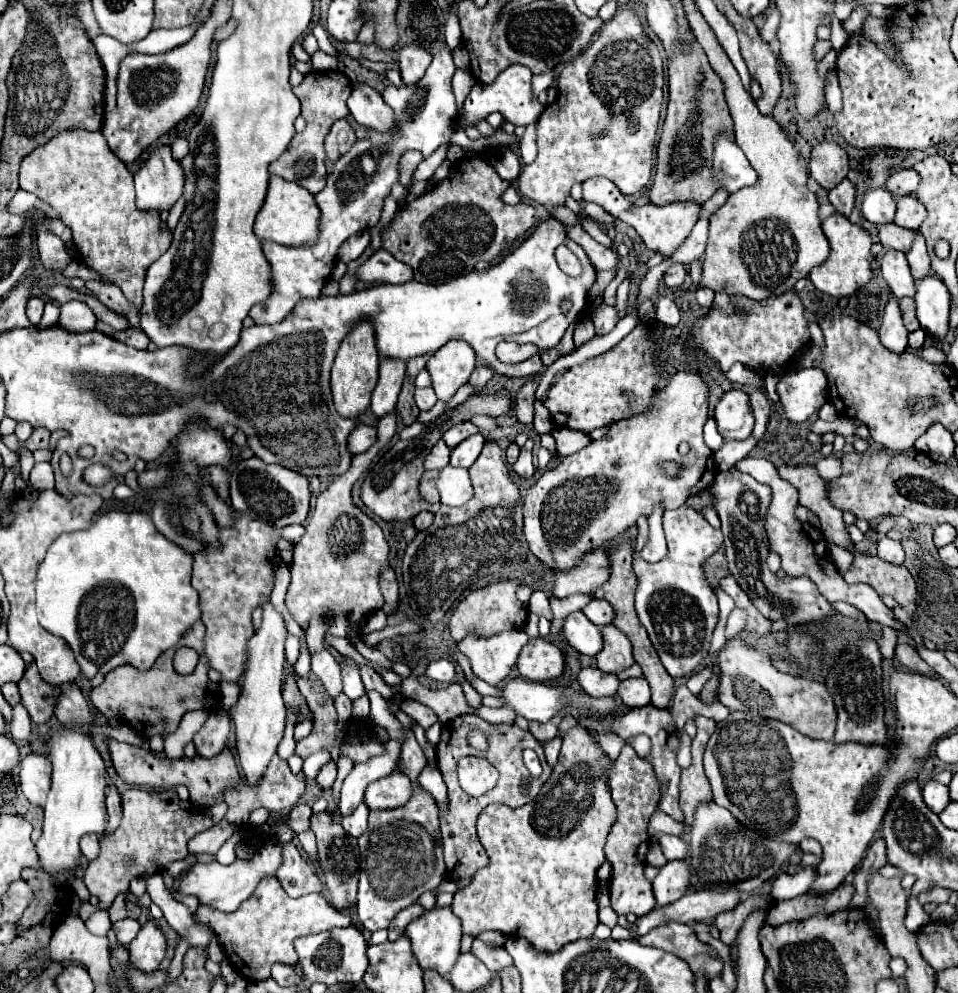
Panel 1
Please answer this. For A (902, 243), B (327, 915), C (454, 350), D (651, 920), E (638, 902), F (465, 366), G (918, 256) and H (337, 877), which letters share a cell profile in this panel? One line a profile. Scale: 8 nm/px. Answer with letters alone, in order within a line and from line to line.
A
B
C F
D
E
G
H

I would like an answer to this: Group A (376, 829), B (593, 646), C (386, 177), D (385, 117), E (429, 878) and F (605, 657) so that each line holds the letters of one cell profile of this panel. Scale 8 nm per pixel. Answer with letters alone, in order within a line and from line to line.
A E
B
C
D
F

